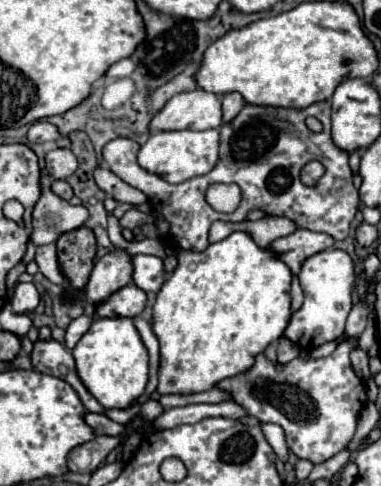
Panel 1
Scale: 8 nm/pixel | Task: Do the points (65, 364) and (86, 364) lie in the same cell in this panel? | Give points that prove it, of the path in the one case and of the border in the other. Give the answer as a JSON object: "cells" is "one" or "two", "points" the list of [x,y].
{"cells":"two","points":[[70,350],[75,358],[77,373],[83,385],[87,387],[89,393],[105,409],[126,410],[126,408],[133,407]]}

